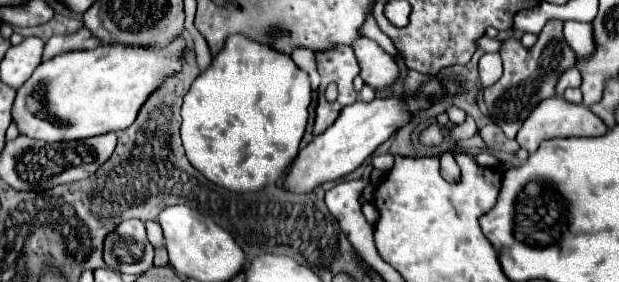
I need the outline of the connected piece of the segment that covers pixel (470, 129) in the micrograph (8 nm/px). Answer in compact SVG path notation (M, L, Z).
M468 116L464 124L460 124L460 126L454 126L454 128L450 130L450 136L452 136L456 142L462 142L462 140L468 140L468 138L472 138L476 132L478 132L478 128L476 128L476 122L474 122L474 118L470 118L470 116Z

